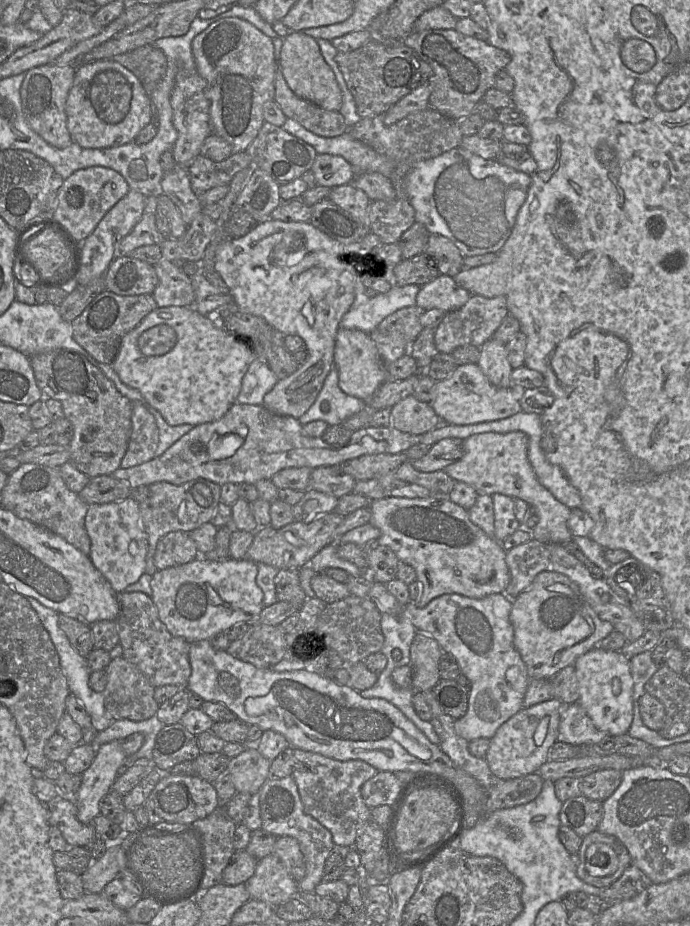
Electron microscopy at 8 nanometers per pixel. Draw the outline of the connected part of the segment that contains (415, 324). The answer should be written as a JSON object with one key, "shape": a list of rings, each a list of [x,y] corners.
{"shape":[[[417,305],[401,308],[388,315],[377,329],[383,334],[400,334],[411,344],[423,329],[420,317],[424,311]]]}

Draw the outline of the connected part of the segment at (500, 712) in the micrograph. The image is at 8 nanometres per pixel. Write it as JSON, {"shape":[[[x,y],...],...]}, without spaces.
{"shape":[[[449,593],[434,598],[423,608],[412,601],[405,607],[417,630],[432,636],[443,653],[453,655],[461,672],[471,682],[468,711],[454,723],[457,735],[468,742],[479,738],[492,739],[499,727],[523,708],[530,684],[527,667],[514,646],[510,621],[512,599],[505,593],[480,599]]]}

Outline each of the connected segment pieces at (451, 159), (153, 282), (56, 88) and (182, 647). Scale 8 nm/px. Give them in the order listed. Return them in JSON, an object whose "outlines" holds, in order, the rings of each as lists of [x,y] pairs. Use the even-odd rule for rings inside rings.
{"outlines":[[[[461,146],[419,162],[404,179],[404,189],[414,208],[415,221],[422,223],[430,234],[448,238],[463,258],[501,250],[512,232],[530,184],[529,174],[502,165],[496,159],[484,159]]],[[[131,256],[114,258],[105,273],[105,287],[115,294],[152,294],[158,284],[155,266]]],[[[47,64],[24,73],[20,88],[22,110],[30,128],[51,146],[63,149],[73,141],[67,129],[66,101],[72,87],[77,67]]],[[[121,592],[117,596],[120,611],[115,619],[122,656],[136,665],[154,688],[175,685],[187,688],[191,675],[190,642],[173,636],[160,620],[152,598],[143,592]]]]}

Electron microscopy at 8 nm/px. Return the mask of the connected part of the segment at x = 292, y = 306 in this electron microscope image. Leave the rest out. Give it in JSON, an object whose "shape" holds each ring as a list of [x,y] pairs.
{"shape":[[[271,218],[259,220],[259,223],[256,225],[256,227],[241,238],[227,238],[225,241],[219,244],[216,249],[215,270],[225,282],[234,302],[239,307],[239,309],[241,311],[262,317],[281,335],[297,335],[301,337],[305,342],[305,349],[308,352],[306,361],[303,364],[299,365],[291,375],[284,379],[278,380],[275,386],[264,396],[262,406],[274,414],[280,416],[291,416],[296,419],[299,419],[301,416],[303,416],[316,401],[329,372],[334,367],[336,334],[340,328],[340,322],[344,314],[349,311],[355,298],[357,273],[355,270],[354,262],[357,262],[360,259],[359,255],[356,254],[353,256],[348,255],[346,257],[341,257],[341,255],[345,253],[346,246],[344,244],[338,242],[337,240],[334,240],[325,233],[321,232],[310,222],[284,222]]]}

